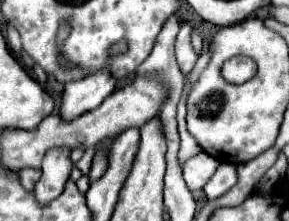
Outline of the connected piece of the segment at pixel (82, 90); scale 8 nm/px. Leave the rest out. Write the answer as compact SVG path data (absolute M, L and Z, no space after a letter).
M100 69L84 79L66 83L60 113L64 119L76 119L76 115L96 109L116 89L116 83L116 77L112 77L108 69Z

